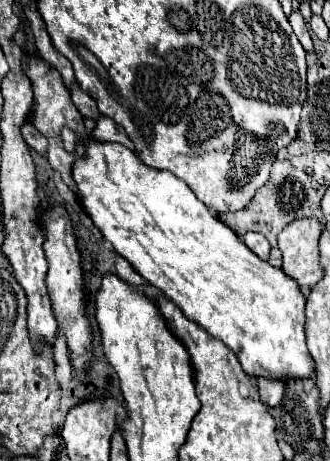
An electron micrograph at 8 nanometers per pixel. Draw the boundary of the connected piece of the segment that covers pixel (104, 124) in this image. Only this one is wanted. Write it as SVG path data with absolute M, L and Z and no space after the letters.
M99 115L97 125L95 125L95 129L93 129L91 135L93 135L97 141L113 141L113 143L121 143L121 145L125 145L125 147L133 147L133 143L131 143L131 139L127 137L125 129L119 127L113 119L103 117L103 115Z

